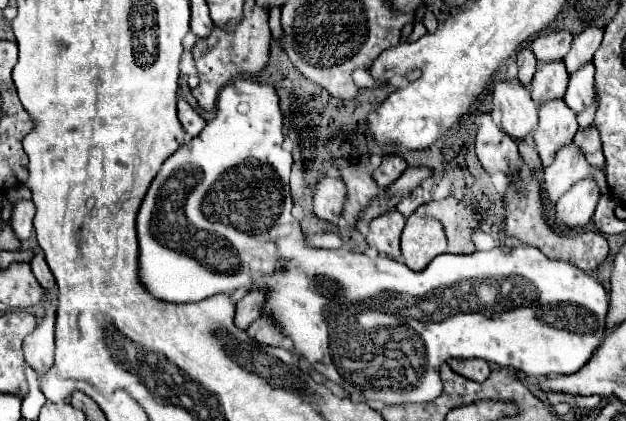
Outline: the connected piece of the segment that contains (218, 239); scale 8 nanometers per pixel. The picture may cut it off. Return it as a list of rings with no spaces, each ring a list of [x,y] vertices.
[[[235,79],[225,85],[219,93],[217,113],[215,119],[205,125],[205,129],[193,137],[189,143],[179,147],[157,171],[155,179],[151,181],[135,225],[137,225],[137,239],[139,239],[139,281],[155,299],[165,303],[195,303],[217,293],[233,293],[237,289],[259,289],[265,293],[265,303],[261,307],[261,315],[267,315],[281,333],[293,343],[293,351],[307,359],[317,373],[325,375],[329,381],[339,383],[349,395],[353,395],[353,387],[357,385],[363,389],[365,385],[371,389],[391,389],[395,401],[391,403],[429,403],[435,401],[443,387],[439,383],[439,367],[447,359],[485,359],[489,363],[497,363],[499,367],[511,367],[515,371],[525,371],[527,375],[541,377],[541,375],[567,375],[571,371],[579,371],[587,359],[591,359],[595,347],[605,337],[605,315],[609,305],[609,295],[601,283],[585,275],[579,267],[567,261],[555,261],[539,253],[537,247],[495,247],[489,251],[475,251],[471,255],[439,255],[435,257],[423,271],[411,271],[407,265],[387,259],[385,255],[367,257],[363,253],[341,249],[317,249],[305,243],[305,235],[291,215],[291,193],[289,193],[289,171],[293,165],[291,153],[281,147],[283,143],[283,115],[279,109],[279,97],[273,85],[259,83],[255,79]]]

